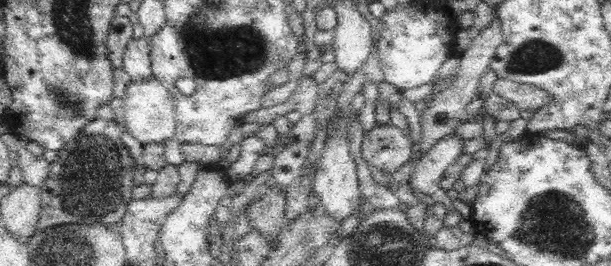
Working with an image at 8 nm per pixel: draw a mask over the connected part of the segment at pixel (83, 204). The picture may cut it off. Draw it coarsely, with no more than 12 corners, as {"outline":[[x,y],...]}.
{"outline":[[118,120],[64,143],[43,180],[38,230],[119,234],[137,181]]}

